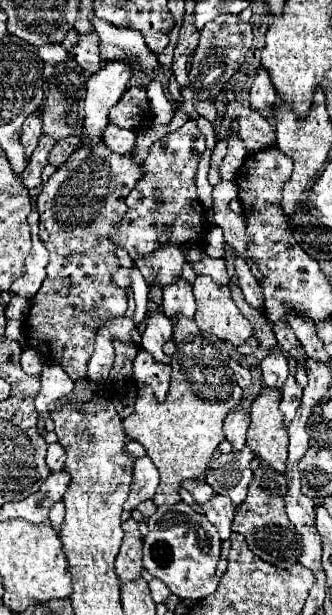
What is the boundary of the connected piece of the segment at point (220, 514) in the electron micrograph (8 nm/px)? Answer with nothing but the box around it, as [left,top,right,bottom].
[203,494,235,540]

